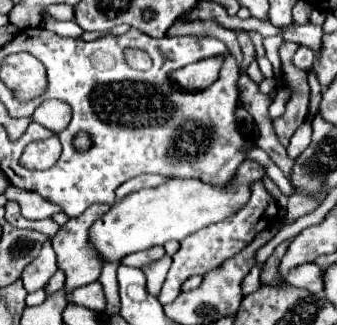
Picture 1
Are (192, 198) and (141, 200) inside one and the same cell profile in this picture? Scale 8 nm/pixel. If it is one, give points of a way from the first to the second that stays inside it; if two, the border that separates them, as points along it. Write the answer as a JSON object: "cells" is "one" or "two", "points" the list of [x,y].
{"cells":"one","points":[[166,204]]}

